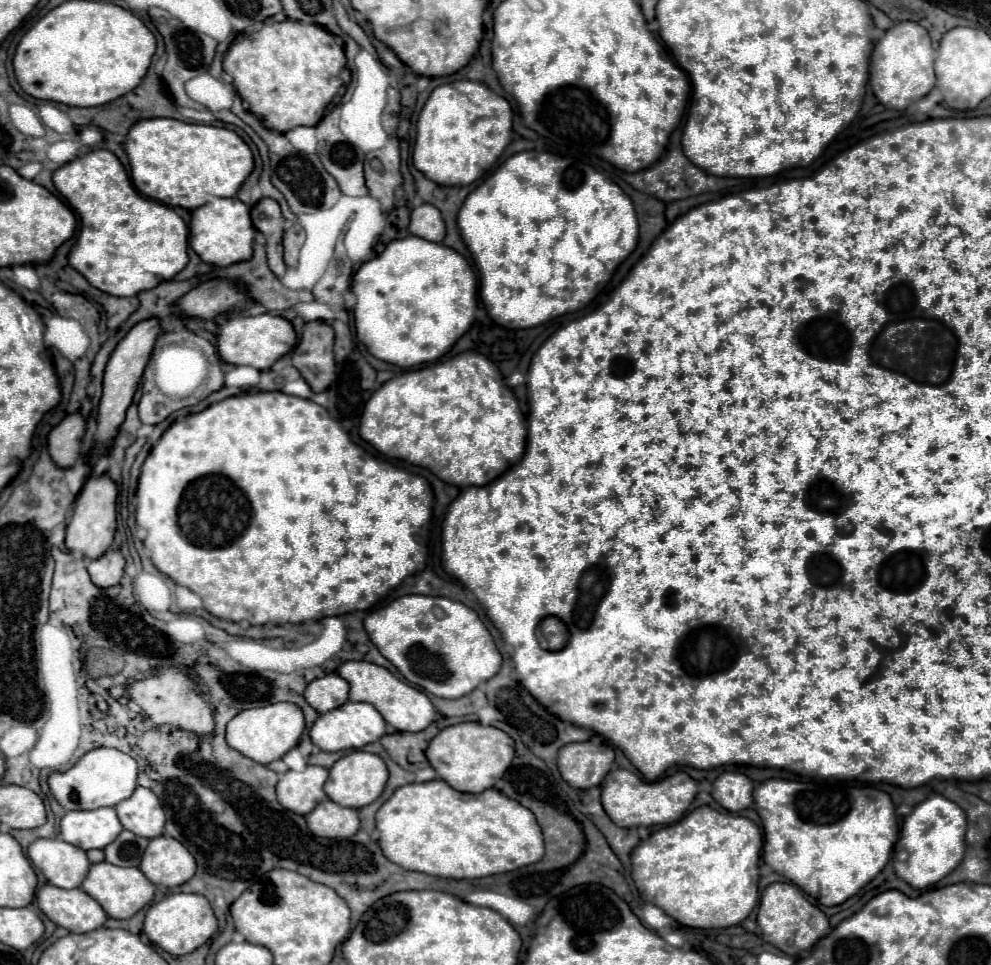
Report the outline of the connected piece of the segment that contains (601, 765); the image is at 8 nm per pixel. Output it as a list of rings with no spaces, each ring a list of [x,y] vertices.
[[[576,742],[558,752],[558,770],[572,788],[592,788],[602,782],[614,762],[614,748],[606,742]]]

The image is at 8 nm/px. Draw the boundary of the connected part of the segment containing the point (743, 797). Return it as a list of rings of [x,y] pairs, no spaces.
[[[724,772],[712,784],[712,798],[730,812],[740,812],[752,806],[752,780],[742,772]]]

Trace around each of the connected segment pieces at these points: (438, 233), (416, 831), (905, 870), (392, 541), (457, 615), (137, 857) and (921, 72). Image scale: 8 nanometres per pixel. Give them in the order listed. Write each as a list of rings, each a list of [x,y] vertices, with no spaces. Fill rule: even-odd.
[[[422,204],[410,216],[410,234],[418,238],[426,238],[428,242],[444,240],[444,220],[436,206]]]
[[[442,780],[406,784],[380,806],[376,812],[376,828],[382,838],[382,852],[388,860],[404,870],[416,870],[440,878],[464,880],[504,874],[534,864],[544,856],[544,838],[534,814],[496,788],[484,790],[482,794],[464,794]]]
[[[932,796],[920,802],[902,824],[902,832],[893,850],[894,872],[918,890],[940,882],[960,864],[964,856],[964,834],[966,814],[960,806],[944,796]]]
[[[242,392],[230,396],[218,404],[208,406],[198,414],[190,414],[174,422],[158,440],[158,444],[148,454],[142,474],[138,480],[138,510],[136,524],[146,530],[144,546],[150,552],[154,566],[164,572],[170,580],[196,592],[204,608],[216,616],[230,622],[250,622],[250,624],[300,624],[306,620],[320,620],[326,616],[342,616],[356,610],[370,610],[382,602],[406,576],[424,570],[428,542],[428,520],[432,510],[432,488],[426,478],[410,474],[392,466],[390,462],[378,460],[366,454],[360,446],[352,442],[340,422],[332,420],[328,410],[298,396],[288,396],[284,392]]]
[[[414,594],[402,596],[388,606],[372,610],[364,620],[364,628],[380,654],[388,658],[412,686],[418,686],[438,698],[464,698],[466,694],[476,690],[480,682],[486,682],[494,674],[498,674],[502,666],[502,654],[496,650],[492,636],[478,618],[478,614],[462,602],[450,598]]]
[[[122,830],[120,836],[104,848],[106,862],[114,866],[138,866],[138,862],[142,860],[142,850],[146,850],[146,846],[148,846],[146,838]]]
[[[900,22],[884,32],[870,58],[870,86],[880,104],[904,110],[912,100],[926,96],[934,88],[934,48],[928,32],[916,22]]]

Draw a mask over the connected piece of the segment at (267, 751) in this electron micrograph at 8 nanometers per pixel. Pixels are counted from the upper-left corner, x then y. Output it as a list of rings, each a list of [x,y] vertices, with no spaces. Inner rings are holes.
[[[278,702],[278,704],[270,704],[262,708],[242,710],[240,714],[236,714],[226,726],[226,742],[234,750],[252,758],[254,762],[270,764],[274,760],[280,760],[286,752],[298,746],[304,728],[306,728],[306,722],[304,722],[302,710],[296,704]]]

